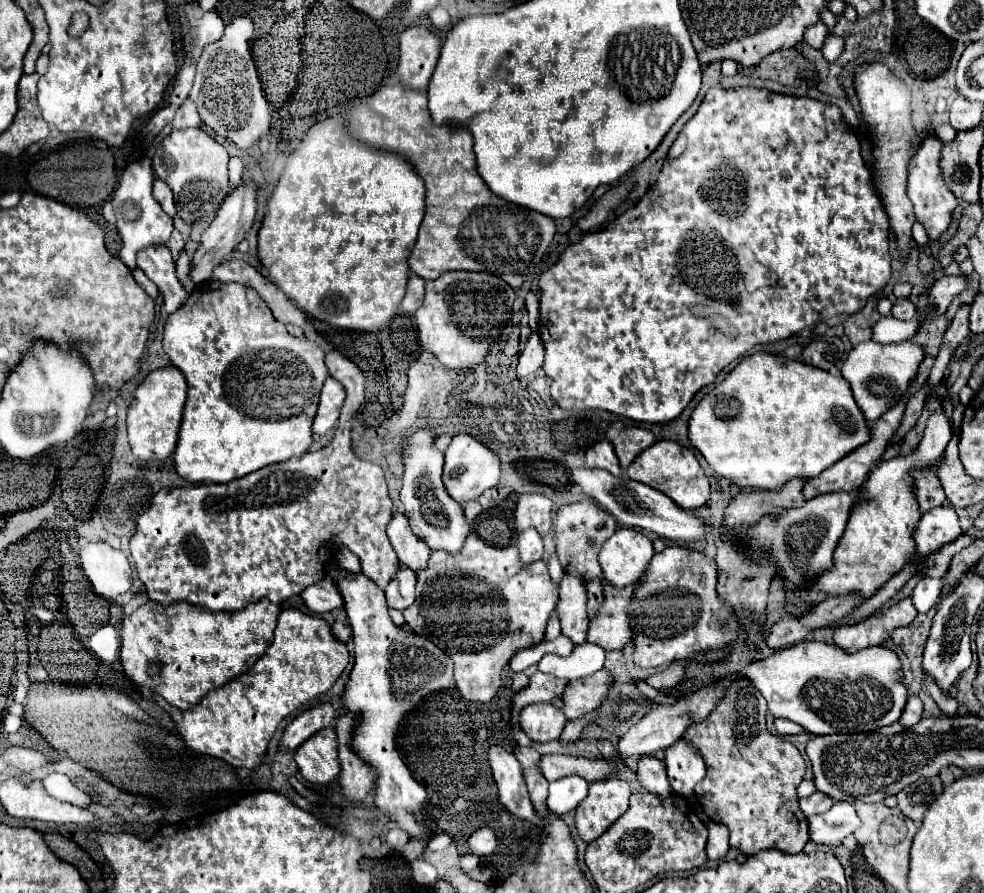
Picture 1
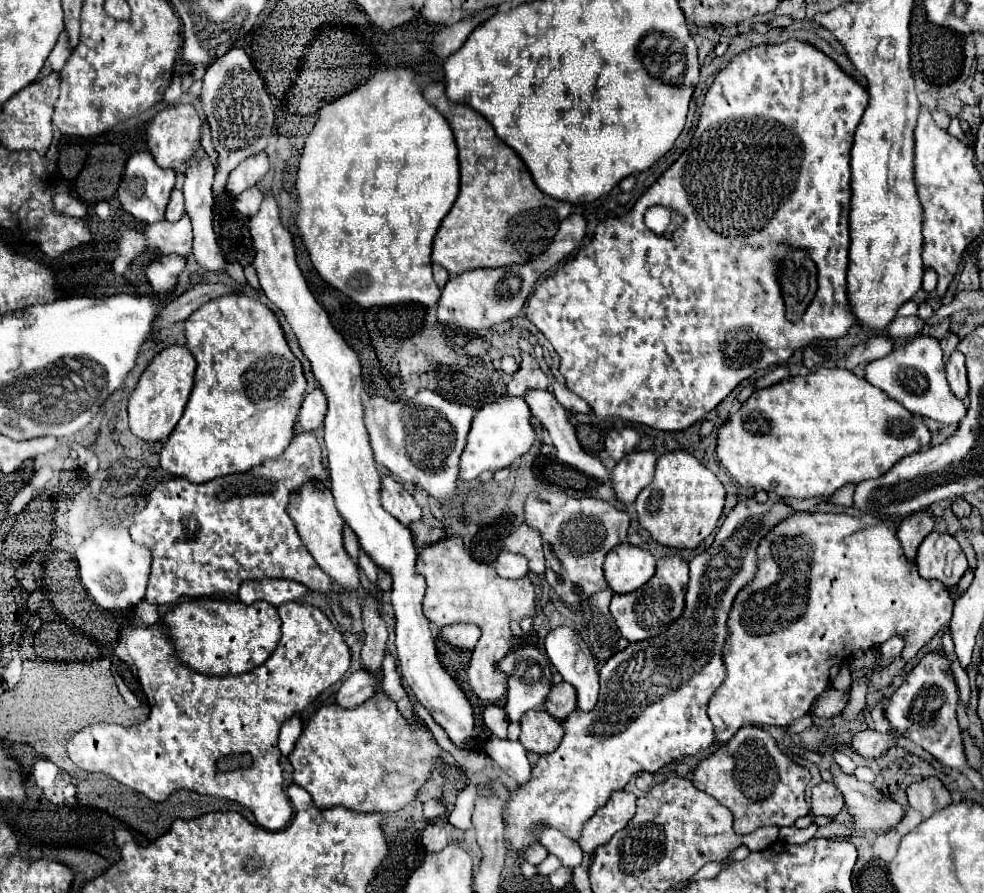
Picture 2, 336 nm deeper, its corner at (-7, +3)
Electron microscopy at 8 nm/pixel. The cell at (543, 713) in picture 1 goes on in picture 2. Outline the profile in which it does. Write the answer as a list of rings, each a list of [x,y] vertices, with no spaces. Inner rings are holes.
[[[526,711],[520,719],[520,743],[534,753],[552,753],[562,741],[562,721],[554,719],[548,711]]]

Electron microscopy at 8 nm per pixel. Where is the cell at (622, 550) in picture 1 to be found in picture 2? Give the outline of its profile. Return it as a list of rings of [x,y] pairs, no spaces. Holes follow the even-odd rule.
[[[620,543],[606,555],[604,575],[614,593],[632,593],[650,581],[656,569],[652,553],[632,545]]]

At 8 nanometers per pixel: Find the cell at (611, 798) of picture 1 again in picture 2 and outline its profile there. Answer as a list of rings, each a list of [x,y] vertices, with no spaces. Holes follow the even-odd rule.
[[[616,791],[610,801],[600,807],[594,817],[584,825],[582,837],[580,837],[580,847],[586,853],[596,851],[596,847],[604,845],[610,841],[610,837],[624,829],[626,823],[634,817],[636,813],[636,795],[628,791]]]

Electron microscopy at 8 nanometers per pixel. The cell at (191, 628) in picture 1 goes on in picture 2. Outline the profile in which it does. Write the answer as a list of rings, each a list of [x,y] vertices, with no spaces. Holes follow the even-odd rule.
[[[192,599],[176,603],[162,617],[164,631],[176,651],[182,665],[208,677],[240,675],[262,665],[280,641],[280,617],[274,605],[256,601],[244,605],[242,601],[214,601],[214,599]]]

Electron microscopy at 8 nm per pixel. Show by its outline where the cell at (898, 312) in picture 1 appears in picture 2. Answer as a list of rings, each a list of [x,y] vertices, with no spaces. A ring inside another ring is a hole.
[[[894,317],[894,321],[888,327],[888,335],[892,339],[908,339],[922,331],[924,321],[920,317]]]

